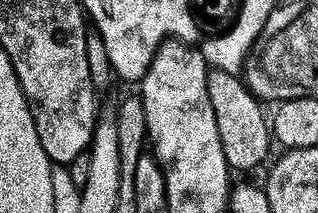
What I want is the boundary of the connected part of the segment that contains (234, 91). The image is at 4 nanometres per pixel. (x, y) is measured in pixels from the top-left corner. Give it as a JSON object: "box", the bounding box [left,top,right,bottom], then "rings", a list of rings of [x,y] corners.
{"box":[206,70,272,172],"rings":[[[211,70],[206,76],[206,84],[208,101],[212,101],[212,113],[216,113],[216,129],[220,129],[220,145],[228,166],[238,172],[250,171],[262,162],[265,164],[266,154],[272,148],[272,127],[267,112],[266,115],[262,112],[263,104],[258,96],[251,93],[238,75],[227,71]]]}

